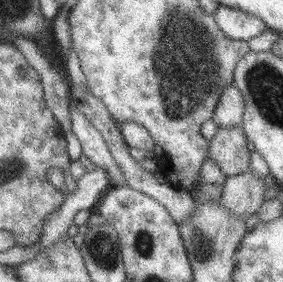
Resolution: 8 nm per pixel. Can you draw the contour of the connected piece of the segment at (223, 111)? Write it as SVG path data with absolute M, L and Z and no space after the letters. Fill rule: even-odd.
M231 83L221 90L221 96L215 106L211 120L217 124L217 129L229 126L241 126L243 119L243 100L241 92Z

